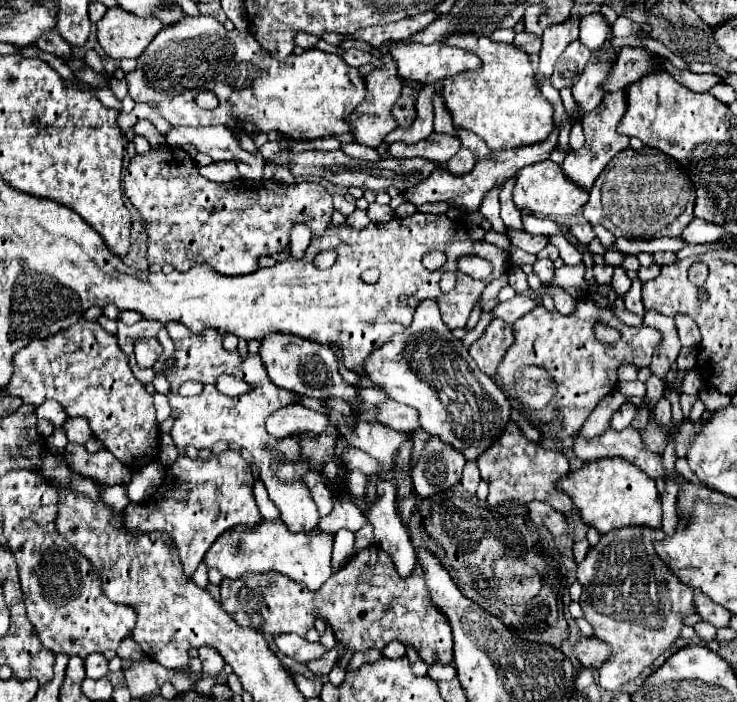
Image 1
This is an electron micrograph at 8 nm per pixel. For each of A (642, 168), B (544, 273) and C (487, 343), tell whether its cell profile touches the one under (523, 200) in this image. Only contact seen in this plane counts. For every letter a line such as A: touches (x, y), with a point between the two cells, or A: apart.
A: touches (587, 201)
B: apart
C: apart

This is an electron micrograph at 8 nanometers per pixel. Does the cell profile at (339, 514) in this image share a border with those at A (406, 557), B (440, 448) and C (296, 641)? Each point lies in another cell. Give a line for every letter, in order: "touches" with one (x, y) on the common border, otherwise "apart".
A: touches (363, 515)
B: apart
C: apart

